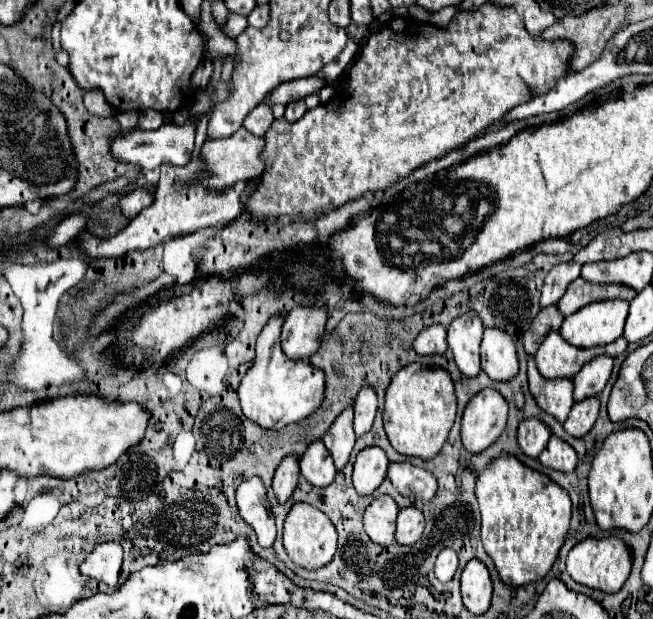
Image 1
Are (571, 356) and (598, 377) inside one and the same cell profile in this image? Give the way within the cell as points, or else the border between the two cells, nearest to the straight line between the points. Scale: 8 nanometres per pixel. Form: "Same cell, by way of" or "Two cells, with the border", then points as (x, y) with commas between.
Two cells, with the border (572, 380), (576, 376), (576, 373), (578, 373), (578, 371), (586, 363), (588, 363), (588, 361), (594, 359), (594, 357), (610, 356), (614, 358)

